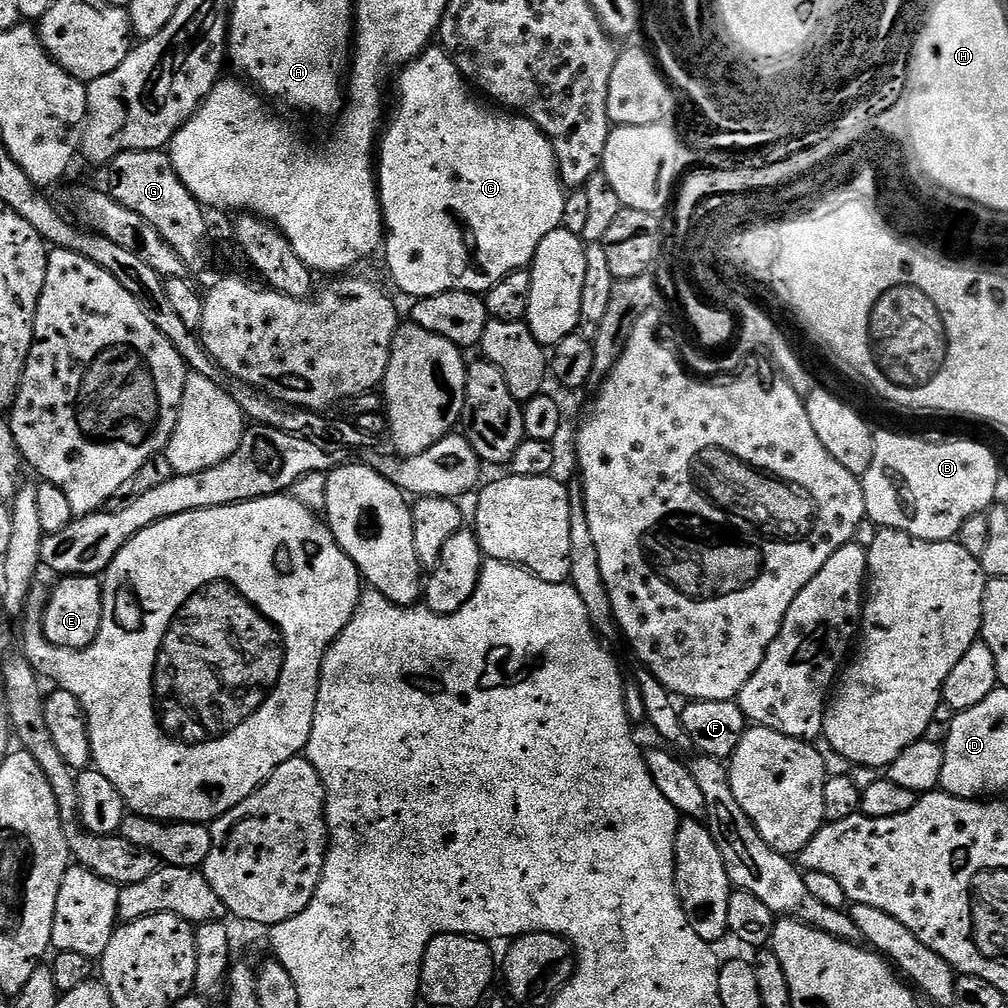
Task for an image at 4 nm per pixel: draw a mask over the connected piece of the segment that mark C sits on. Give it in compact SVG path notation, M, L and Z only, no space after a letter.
M429 47L428 51L423 52L417 60L413 60L401 72L404 73L396 84L396 92L400 97L396 100L396 109L393 112L391 109L390 119L379 137L378 159L375 161L376 183L380 192L380 211L384 213L386 233L382 245L382 256L388 259L388 272L392 275L393 282L406 295L412 296L411 298L437 296L443 292L475 292L477 294L489 292L495 284L502 282L502 278L506 278L506 274L527 269L532 263L542 238L546 238L546 234L550 234L562 225L566 189L560 182L560 168L556 164L552 142L538 126L534 126L534 122L530 122L526 117L497 110L485 103L483 99L477 98L468 81L464 79L458 66L454 66L454 62L443 47Z

